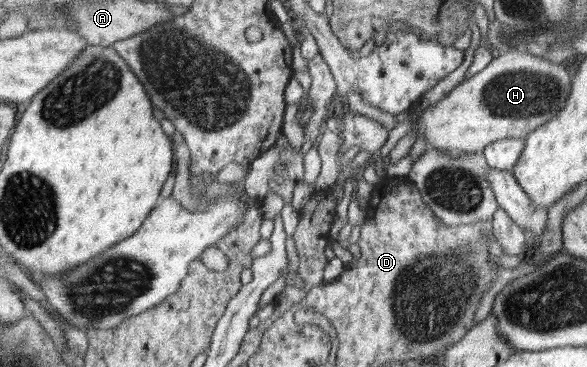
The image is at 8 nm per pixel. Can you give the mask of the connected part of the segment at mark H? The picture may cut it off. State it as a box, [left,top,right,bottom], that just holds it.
[413,49,571,153]

